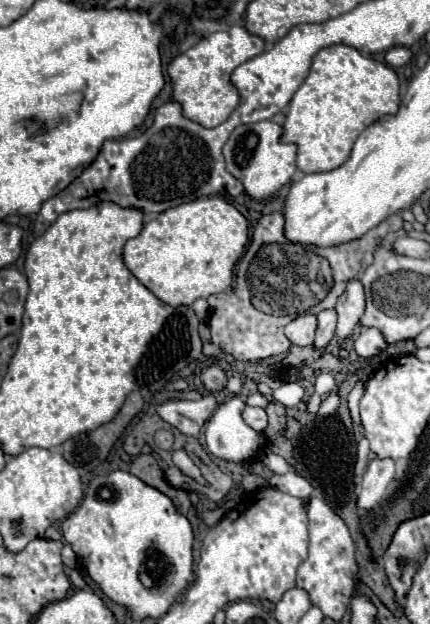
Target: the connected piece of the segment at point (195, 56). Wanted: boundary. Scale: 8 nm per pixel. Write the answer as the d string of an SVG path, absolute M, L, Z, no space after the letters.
M231 26L225 32L213 32L201 38L193 48L179 54L169 64L169 76L173 80L173 100L183 106L183 114L205 126L215 128L229 118L229 114L241 104L237 88L231 82L231 74L243 62L259 56L265 50L265 40L249 34L243 26Z

